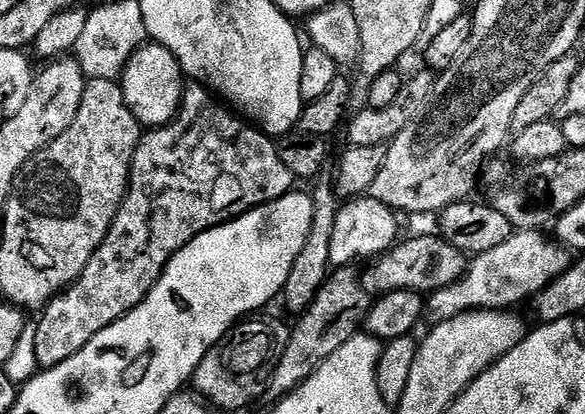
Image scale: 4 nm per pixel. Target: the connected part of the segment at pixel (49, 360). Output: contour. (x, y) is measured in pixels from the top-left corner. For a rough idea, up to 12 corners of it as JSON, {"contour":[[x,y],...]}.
{"contour":[[187,84],[104,243],[37,318],[39,370],[132,312],[192,239],[295,188]]}

